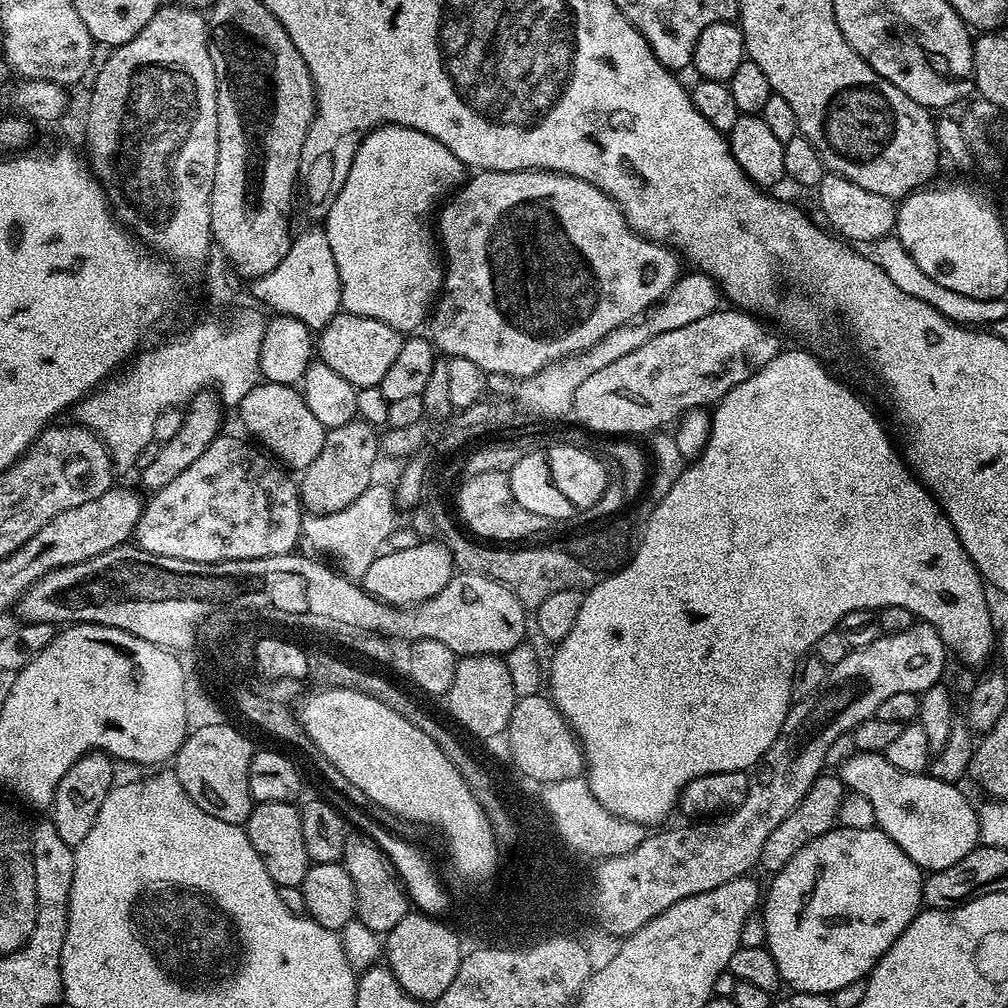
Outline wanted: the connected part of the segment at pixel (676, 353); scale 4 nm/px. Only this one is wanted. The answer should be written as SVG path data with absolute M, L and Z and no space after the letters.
M735 306L726 308L718 310L714 314L706 314L706 318L698 318L698 322L690 322L690 326L681 326L679 330L670 330L670 334L658 334L658 338L650 338L650 342L646 342L646 346L638 346L638 350L634 350L634 354L625 354L623 358L618 358L618 362L610 362L610 366L604 367L603 370L598 370L598 374L590 374L590 378L586 378L586 382L582 382L582 386L578 386L578 390L574 394L572 412L574 416L581 420L579 423L585 429L591 430L596 434L598 432L609 432L609 437L612 438L624 438L632 434L628 432L648 432L647 434L652 434L668 426L671 420L672 423L679 421L680 417L686 412L715 405L716 401L721 400L734 385L746 382L746 378L753 376L758 369L766 366L766 362L770 362L770 358L774 358L781 352L780 336L774 329L764 328L763 322L765 323L765 321L759 315L747 310L741 310Z

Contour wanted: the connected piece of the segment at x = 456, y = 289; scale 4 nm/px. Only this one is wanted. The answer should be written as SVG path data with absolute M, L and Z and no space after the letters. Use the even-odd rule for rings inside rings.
M480 170L473 176L476 177L473 180L471 177L467 183L457 188L451 199L438 212L438 240L442 245L446 267L442 291L435 301L434 311L430 316L430 325L432 324L430 339L437 353L445 357L470 358L470 362L475 362L486 374L493 372L511 376L517 381L525 380L528 376L538 374L555 360L565 360L567 356L594 346L598 338L606 338L606 334L610 334L614 326L622 326L622 322L634 318L634 314L642 314L642 310L658 303L668 293L670 286L674 286L676 277L681 275L681 261L673 249L663 244L656 244L653 240L647 240L646 237L632 231L624 221L624 215L620 213L616 203L602 190L598 190L598 186L582 182L582 178L539 170L534 172Z

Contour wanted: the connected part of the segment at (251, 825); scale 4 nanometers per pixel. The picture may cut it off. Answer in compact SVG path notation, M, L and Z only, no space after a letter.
M257 803L248 816L246 838L252 844L252 851L260 859L260 864L266 866L268 879L273 880L277 888L301 887L310 861L306 854L306 841L302 838L300 809L295 803Z

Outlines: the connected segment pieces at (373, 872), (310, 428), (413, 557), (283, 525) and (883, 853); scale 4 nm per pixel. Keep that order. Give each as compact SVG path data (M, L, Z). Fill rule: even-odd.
M350 834L346 838L346 850L342 865L353 879L356 891L356 913L358 919L372 932L387 934L394 929L404 915L410 911L410 901L401 880L396 875L391 862L372 841L363 834Z
M261 382L246 394L238 412L245 428L254 436L252 438L289 469L303 471L321 453L326 426L311 413L303 393L293 385Z
M420 542L406 549L391 549L381 551L380 555L366 566L366 574L362 577L362 587L369 596L384 604L397 606L415 606L423 600L434 598L446 582L454 575L452 555L442 542L426 544Z
M221 434L216 437L210 446L206 446L199 458L170 486L162 486L157 492L151 493L147 497L144 512L138 518L138 526L134 533L134 543L142 550L150 550L150 554L162 554L166 558L182 558L186 562L226 562L227 560L245 560L246 558L270 558L271 556L286 556L297 551L296 543L302 540L302 501L300 499L300 489L295 479L291 480L287 476L289 473L267 451L261 450L255 443L239 440L236 436Z
M843 826L831 828L826 834L814 838L806 846L802 846L802 850L798 850L798 854L794 854L794 858L790 858L790 862L786 862L786 866L782 866L782 870L775 873L771 880L772 885L766 888L766 895L762 900L768 953L772 955L778 966L781 981L785 985L789 984L789 989L792 992L809 992L823 996L842 990L842 986L850 986L850 982L865 979L872 971L872 967L884 957L886 950L890 950L893 942L904 933L906 926L910 926L913 918L921 912L924 898L921 868L886 833L875 826L869 826L869 828L843 828Z

